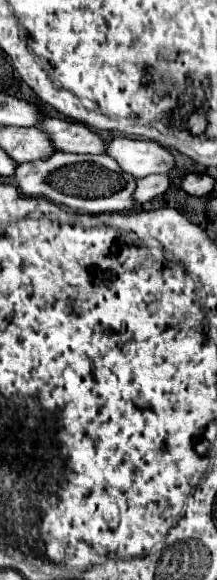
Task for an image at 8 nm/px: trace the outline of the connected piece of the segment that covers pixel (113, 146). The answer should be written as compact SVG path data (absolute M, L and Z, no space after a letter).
M116 137L108 143L106 153L112 155L118 165L136 179L174 169L174 155L154 141Z

